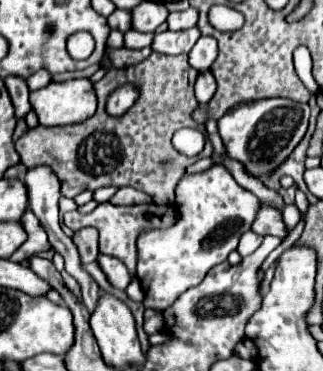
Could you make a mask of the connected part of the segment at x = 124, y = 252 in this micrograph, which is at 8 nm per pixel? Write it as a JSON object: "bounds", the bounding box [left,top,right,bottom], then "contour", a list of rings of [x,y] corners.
{"bounds":[64,203,180,301],"contour":[[[100,203],[92,213],[88,215],[80,215],[78,211],[70,211],[64,215],[64,225],[70,227],[70,229],[78,229],[78,227],[98,227],[100,231],[100,253],[104,255],[110,255],[110,257],[116,257],[120,259],[130,275],[132,275],[132,281],[130,285],[126,287],[126,295],[132,299],[132,301],[142,301],[144,299],[144,291],[140,287],[140,281],[136,279],[136,239],[142,231],[150,231],[150,229],[156,229],[156,227],[170,227],[174,223],[180,221],[180,211],[174,207],[174,205],[154,205],[154,203],[142,203],[142,205],[130,205],[130,207],[116,207],[112,203]]]}

